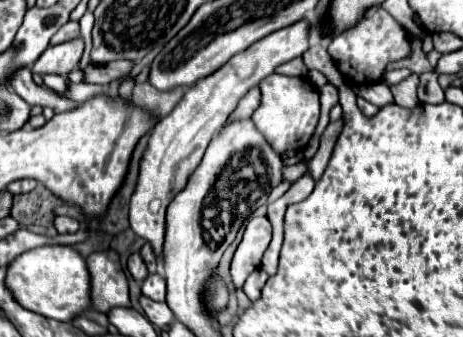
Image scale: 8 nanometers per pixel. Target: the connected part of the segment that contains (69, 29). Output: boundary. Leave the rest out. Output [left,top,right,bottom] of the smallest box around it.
[51,22,79,44]

